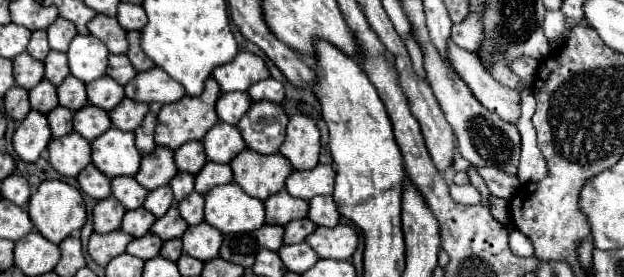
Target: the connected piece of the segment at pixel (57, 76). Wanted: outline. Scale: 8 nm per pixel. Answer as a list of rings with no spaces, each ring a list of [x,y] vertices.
[[[49,52],[49,56],[45,58],[45,78],[51,80],[51,84],[59,86],[65,76],[69,74],[69,64],[67,64],[67,56],[61,52]]]

